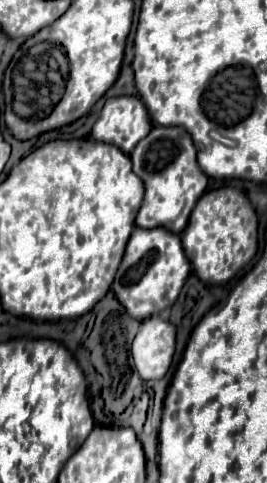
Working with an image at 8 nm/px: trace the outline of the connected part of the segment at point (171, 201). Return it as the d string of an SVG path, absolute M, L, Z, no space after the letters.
M155 124L151 128L151 134L147 134L147 138L139 142L139 146L135 146L129 158L133 162L133 172L145 182L145 198L137 214L137 226L163 226L179 234L187 226L195 202L207 188L207 176L197 164L197 150L191 136L181 126Z

